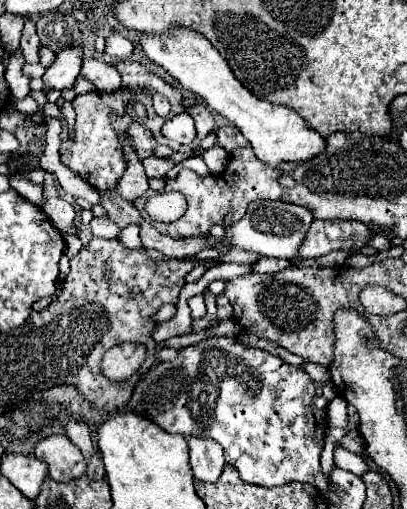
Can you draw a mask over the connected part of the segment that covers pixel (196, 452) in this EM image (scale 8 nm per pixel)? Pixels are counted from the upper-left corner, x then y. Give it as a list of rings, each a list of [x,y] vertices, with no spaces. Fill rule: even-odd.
[[[189,438],[189,456],[191,456],[191,468],[195,478],[203,482],[215,482],[225,466],[223,448],[215,440],[209,438]]]

